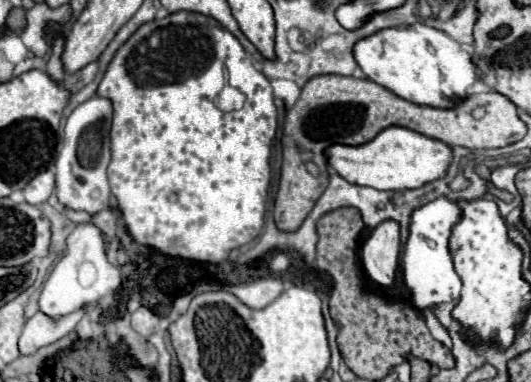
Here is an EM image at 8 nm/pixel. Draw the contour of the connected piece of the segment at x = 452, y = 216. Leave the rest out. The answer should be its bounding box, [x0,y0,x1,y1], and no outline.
[403,198,461,308]

